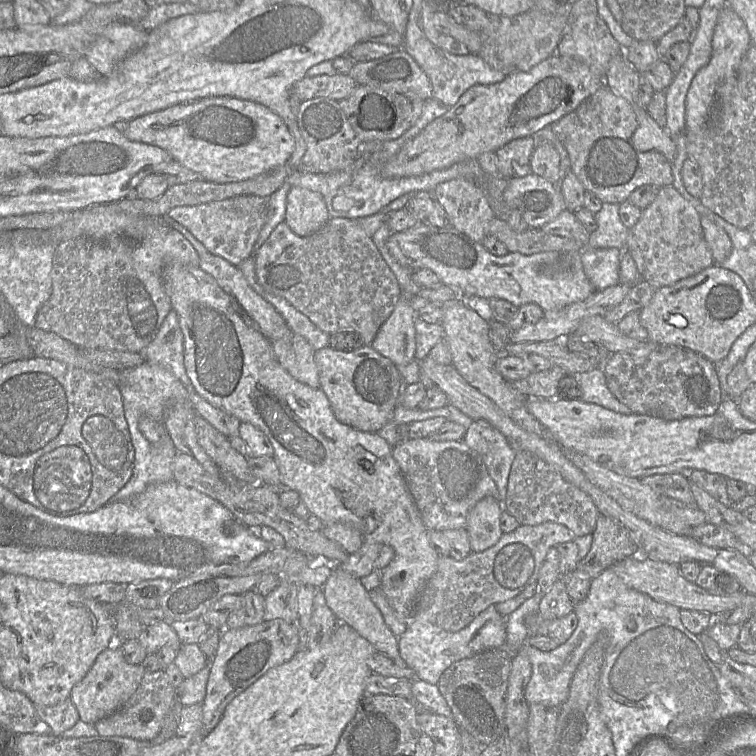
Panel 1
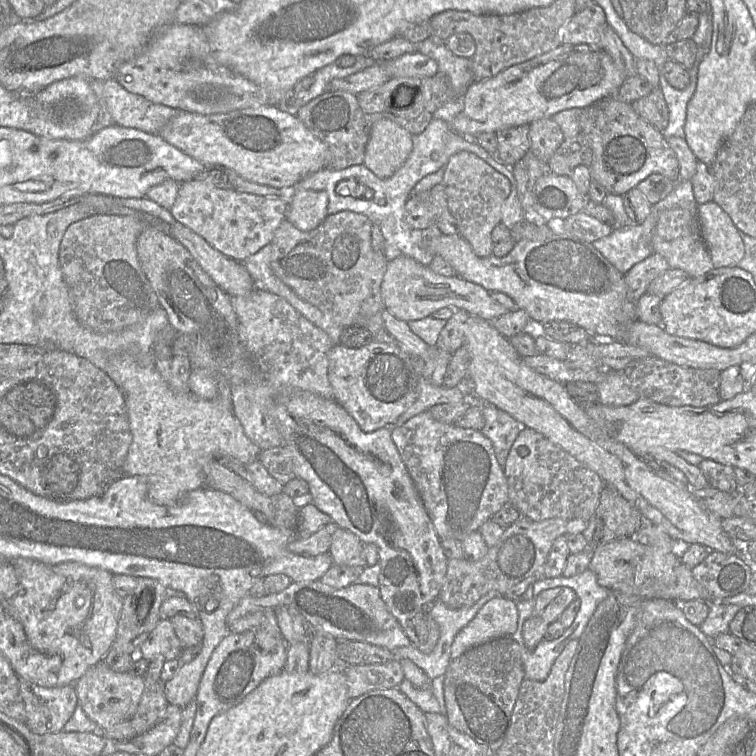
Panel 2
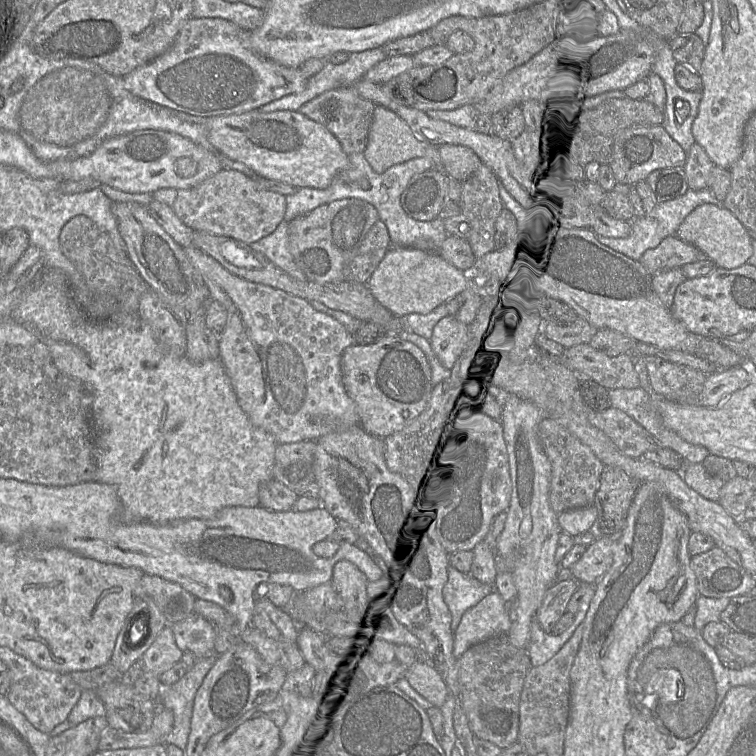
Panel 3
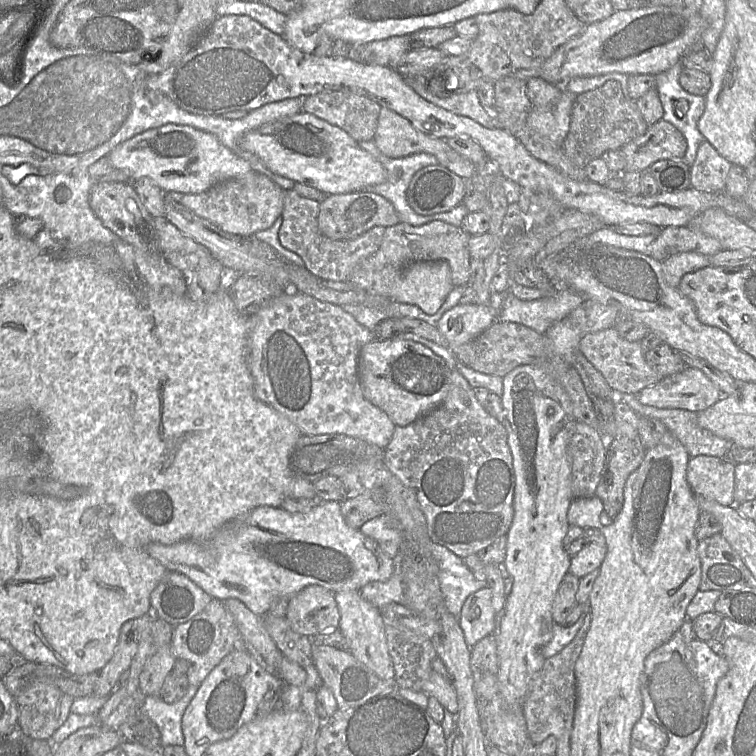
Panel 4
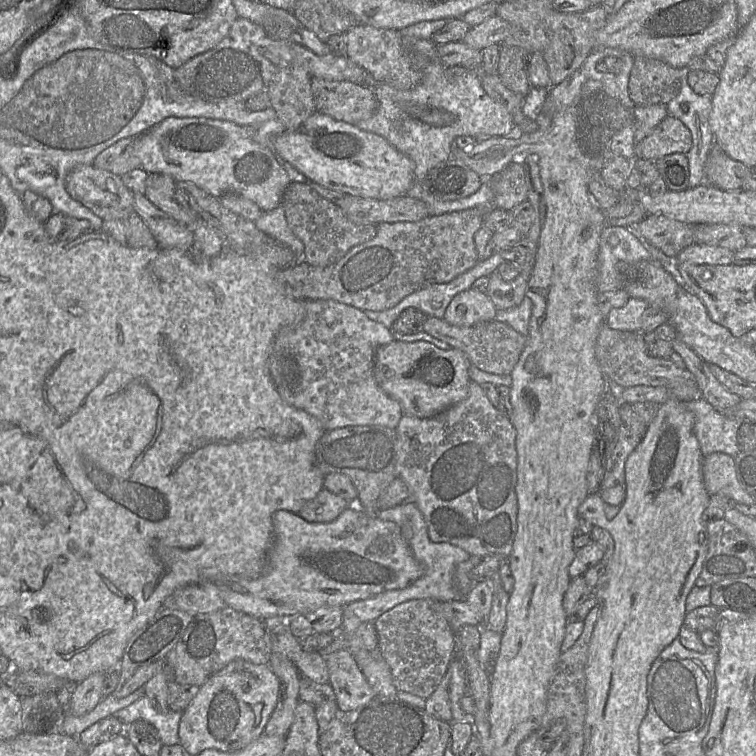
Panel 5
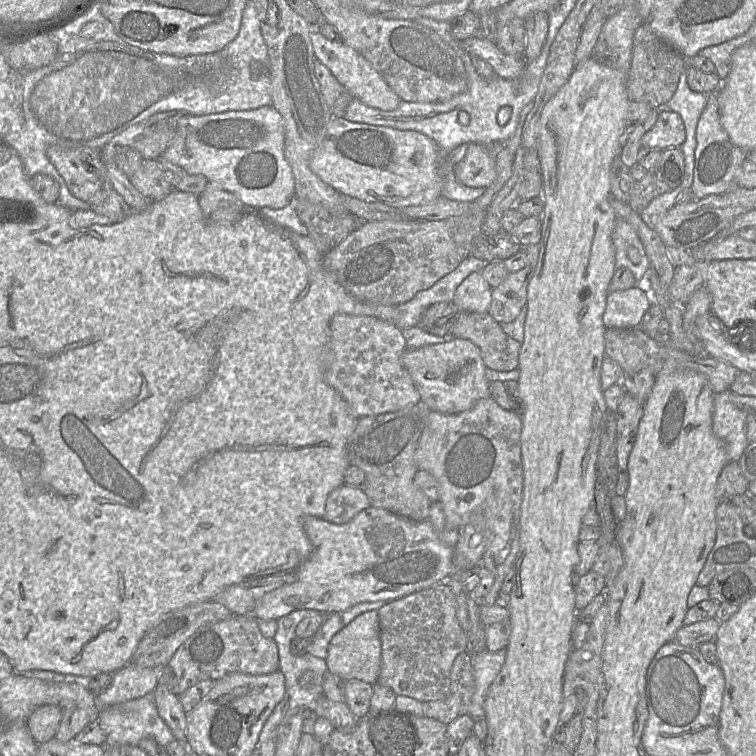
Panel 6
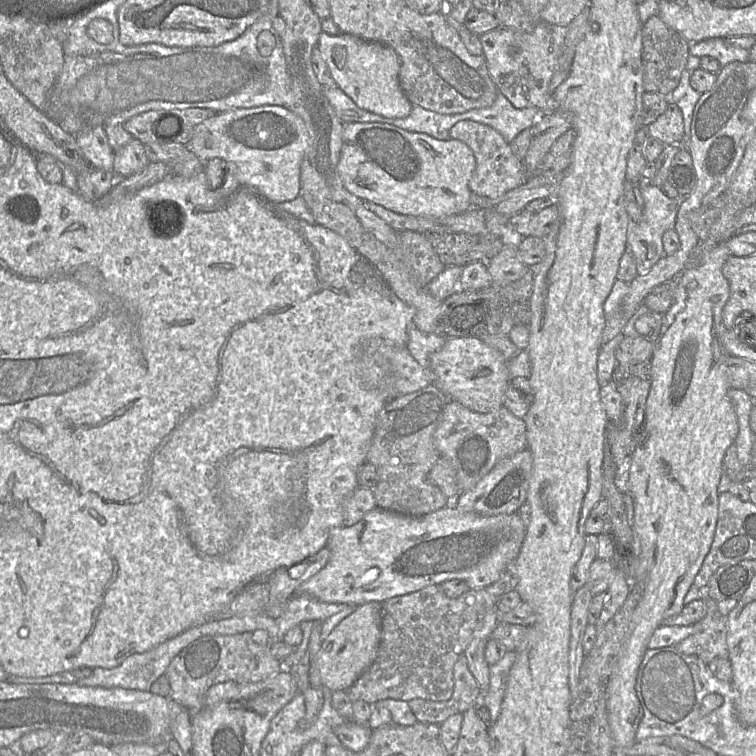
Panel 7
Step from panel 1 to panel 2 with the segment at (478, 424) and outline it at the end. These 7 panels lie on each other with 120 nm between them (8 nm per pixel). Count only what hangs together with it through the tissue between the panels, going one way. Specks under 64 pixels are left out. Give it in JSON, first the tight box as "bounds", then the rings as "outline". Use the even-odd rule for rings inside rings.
{"bounds":[481,403,525,468],"outline":[[[483,403],[482,414],[485,424],[481,432],[492,442],[497,461],[504,468],[514,441],[525,427],[508,413],[488,403]]]}

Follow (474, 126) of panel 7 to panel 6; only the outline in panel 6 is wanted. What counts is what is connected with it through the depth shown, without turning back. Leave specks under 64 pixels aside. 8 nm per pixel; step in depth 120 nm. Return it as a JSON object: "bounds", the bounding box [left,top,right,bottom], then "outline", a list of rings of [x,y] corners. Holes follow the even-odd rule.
{"bounds":[453,143,496,188],"outline":[[[469,143],[464,158],[453,165],[458,182],[472,188],[488,188],[496,179],[496,158],[487,146]]]}

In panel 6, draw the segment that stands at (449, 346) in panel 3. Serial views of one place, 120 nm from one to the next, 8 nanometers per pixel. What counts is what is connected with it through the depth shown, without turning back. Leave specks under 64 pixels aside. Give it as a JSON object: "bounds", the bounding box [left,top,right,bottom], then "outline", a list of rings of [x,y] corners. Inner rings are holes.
{"bounds":[452,272,492,313],"outline":[[[480,272],[466,277],[457,287],[452,302],[460,312],[488,313],[492,288]]]}

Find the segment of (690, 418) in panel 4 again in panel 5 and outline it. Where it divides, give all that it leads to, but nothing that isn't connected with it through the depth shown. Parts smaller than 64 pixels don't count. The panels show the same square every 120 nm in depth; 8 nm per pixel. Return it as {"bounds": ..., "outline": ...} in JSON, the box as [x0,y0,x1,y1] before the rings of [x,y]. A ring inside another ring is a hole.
{"bounds":[685,397,743,457],"outline":[[[703,397],[685,402],[685,407],[694,415],[694,434],[703,456],[722,452],[735,457],[739,453],[737,432],[743,420],[716,410]]]}

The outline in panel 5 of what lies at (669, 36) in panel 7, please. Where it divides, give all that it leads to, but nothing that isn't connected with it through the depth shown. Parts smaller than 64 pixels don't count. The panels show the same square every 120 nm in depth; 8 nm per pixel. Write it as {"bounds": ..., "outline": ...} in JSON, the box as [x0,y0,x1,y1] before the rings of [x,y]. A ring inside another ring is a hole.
{"bounds":[628,56,682,106],"outline":[[[635,56],[628,81],[629,97],[635,106],[666,105],[682,84],[682,69],[660,60]]]}

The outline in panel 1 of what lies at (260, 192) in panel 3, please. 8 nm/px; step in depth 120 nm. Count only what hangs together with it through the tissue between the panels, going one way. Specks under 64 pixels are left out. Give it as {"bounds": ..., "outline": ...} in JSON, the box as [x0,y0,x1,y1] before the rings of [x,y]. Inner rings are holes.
{"bounds":[168,195,268,266],"outline":[[[241,195],[194,206],[175,206],[168,216],[188,229],[207,250],[238,266],[254,254],[254,245],[268,214],[268,197]]]}

